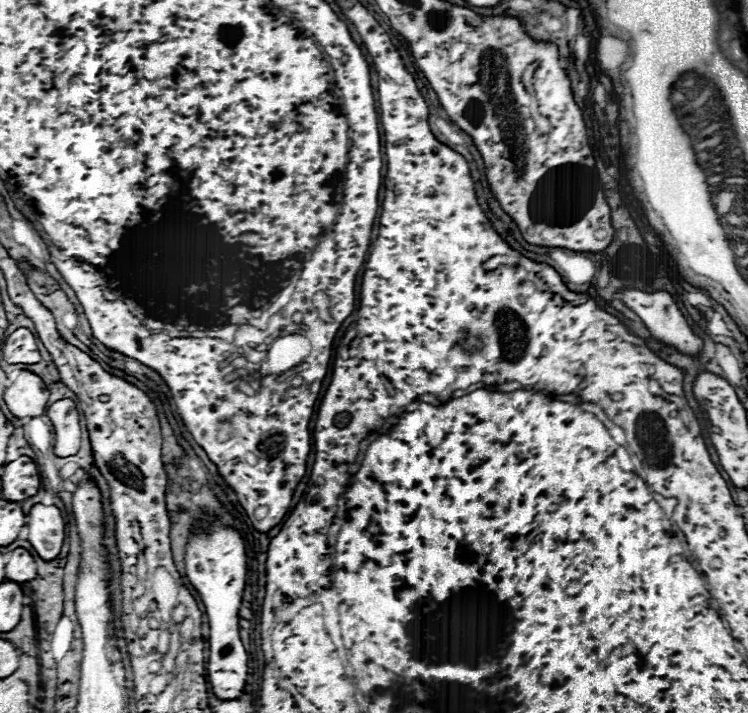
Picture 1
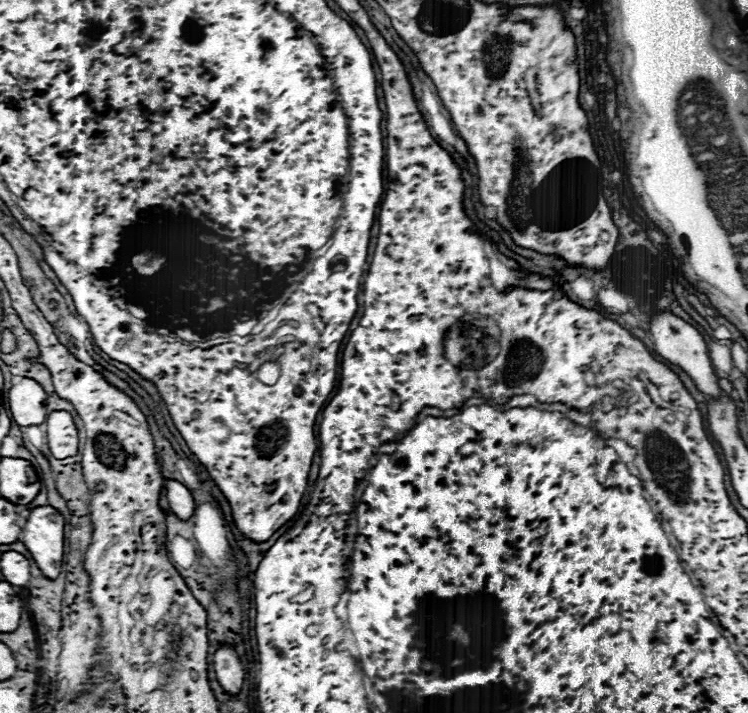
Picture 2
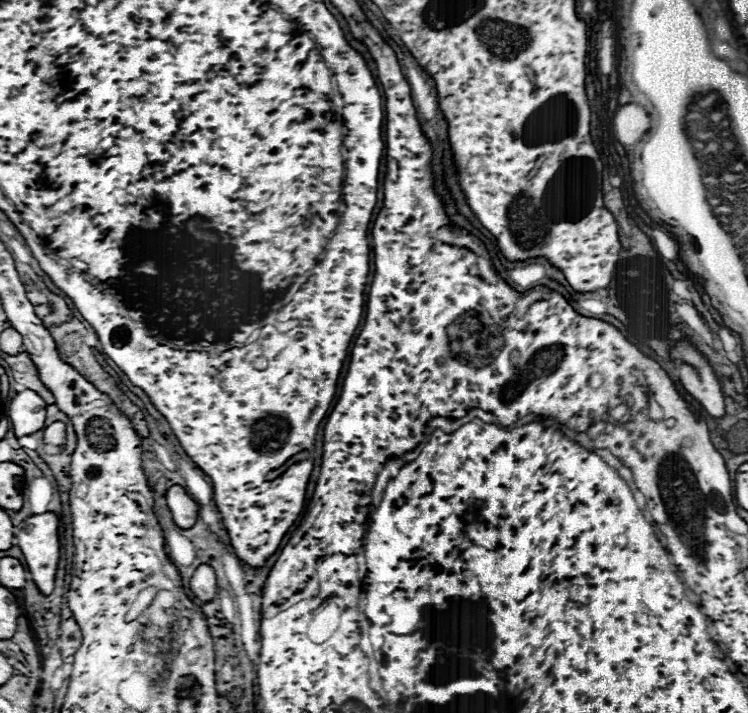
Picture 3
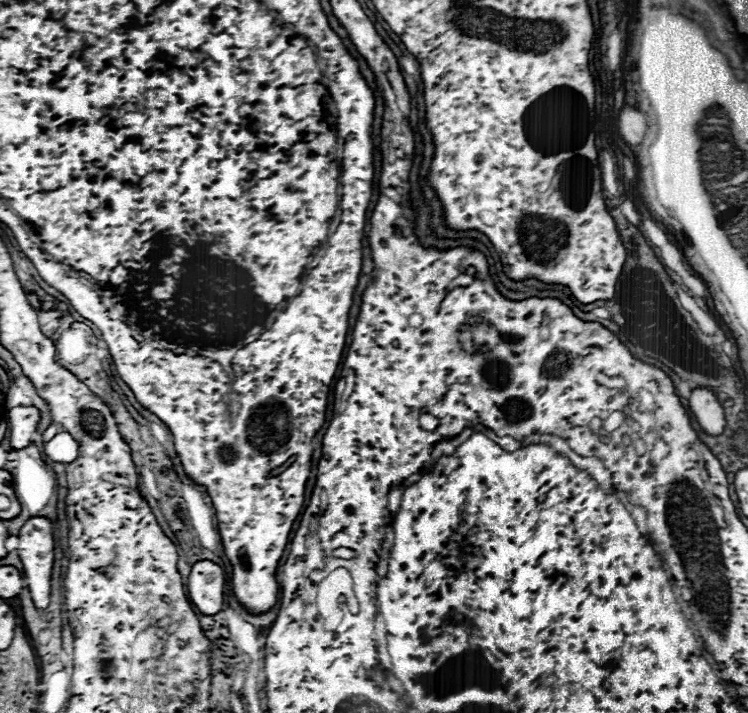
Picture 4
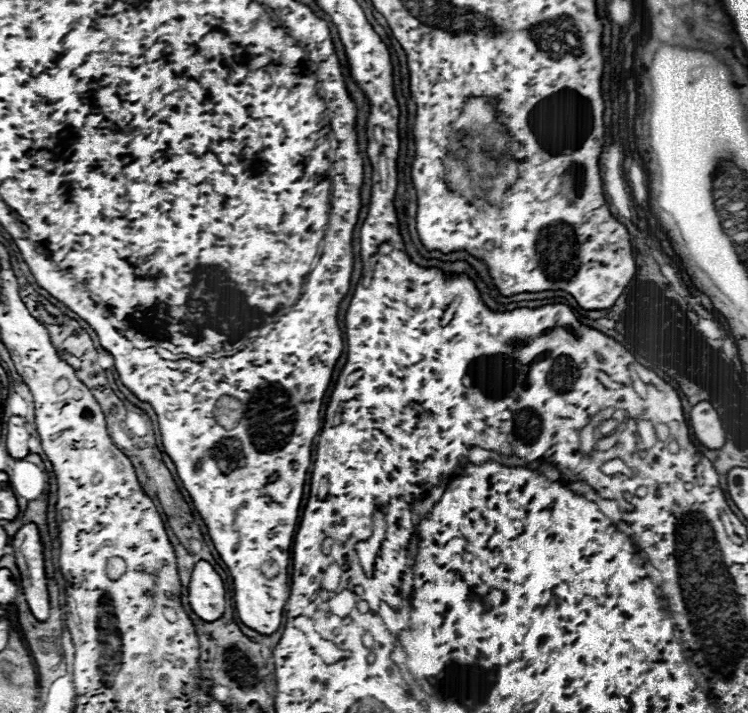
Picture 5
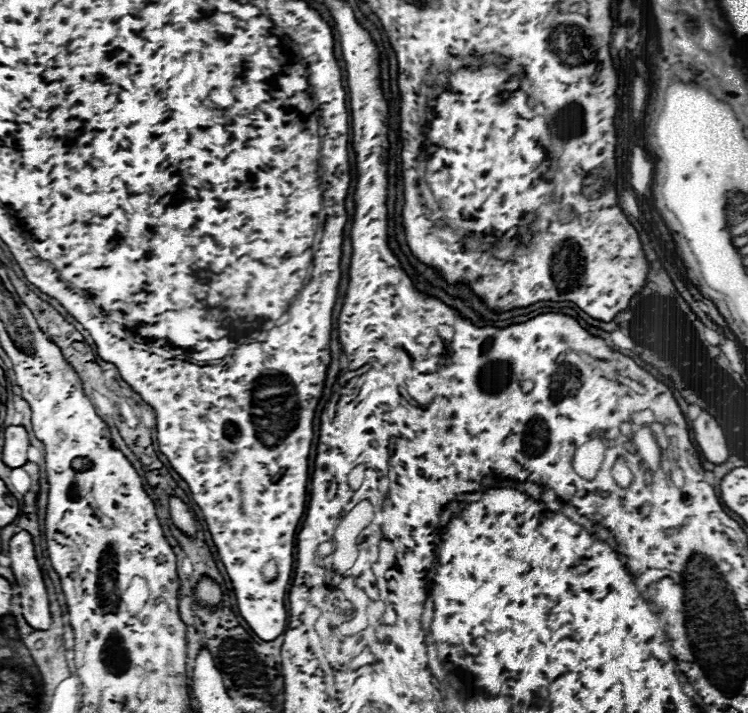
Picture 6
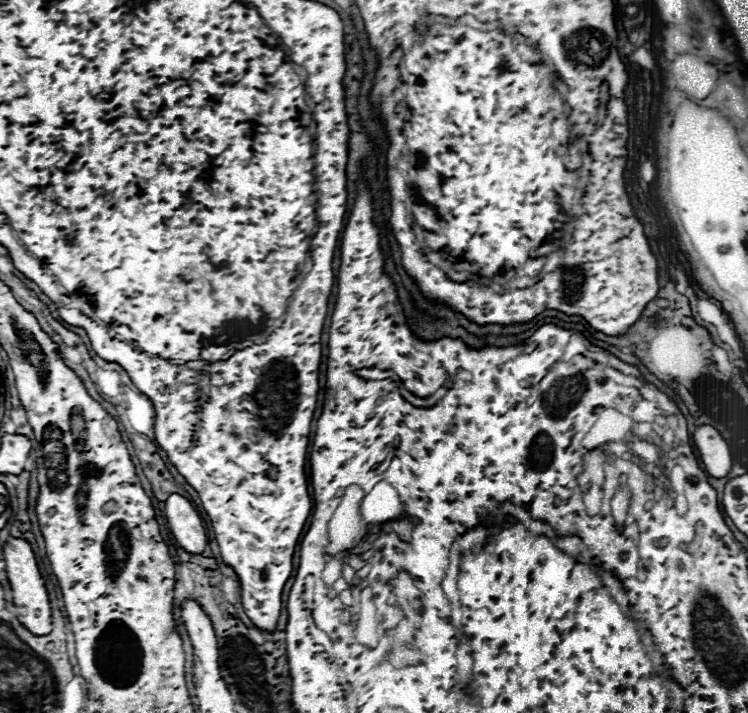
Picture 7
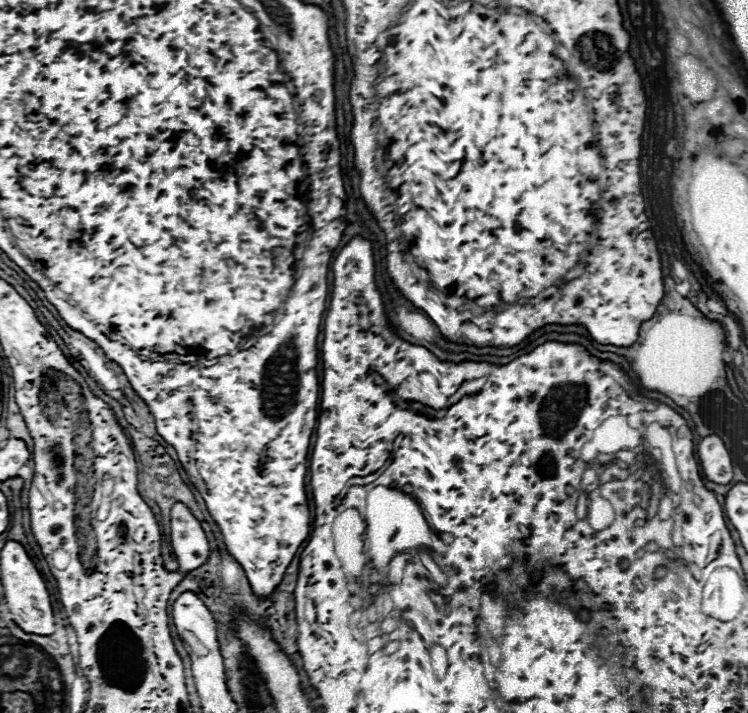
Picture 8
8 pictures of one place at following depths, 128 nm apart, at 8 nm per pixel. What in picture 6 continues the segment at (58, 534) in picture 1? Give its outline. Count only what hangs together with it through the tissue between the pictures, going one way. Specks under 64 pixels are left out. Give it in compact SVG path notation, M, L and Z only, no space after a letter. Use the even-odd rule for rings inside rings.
M26 530L12 536L8 556L12 560L10 568L16 576L16 584L20 588L20 604L26 622L36 630L48 630L52 622L48 594L40 566L36 562L32 536Z

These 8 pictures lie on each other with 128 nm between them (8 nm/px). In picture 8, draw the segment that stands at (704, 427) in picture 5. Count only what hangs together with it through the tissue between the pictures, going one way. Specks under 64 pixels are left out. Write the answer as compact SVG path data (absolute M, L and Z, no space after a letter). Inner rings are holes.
M716 434L704 436L700 440L698 458L702 464L702 472L708 480L716 484L728 484L732 480L732 458L724 442Z

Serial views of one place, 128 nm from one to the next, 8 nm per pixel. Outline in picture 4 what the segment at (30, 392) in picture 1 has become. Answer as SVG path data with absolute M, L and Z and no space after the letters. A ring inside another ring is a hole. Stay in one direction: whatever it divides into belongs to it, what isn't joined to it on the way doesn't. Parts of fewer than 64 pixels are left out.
M16 406L8 412L8 424L10 424L10 444L12 448L20 450L26 448L32 442L32 434L38 428L40 422L40 410L34 406Z

